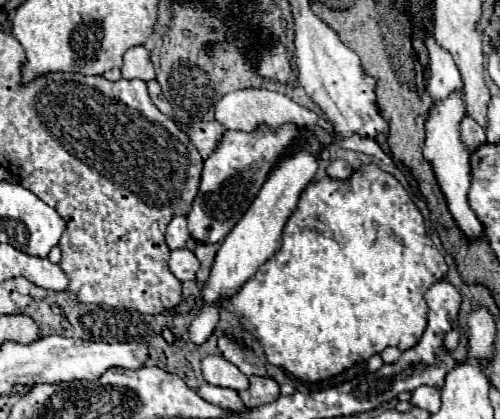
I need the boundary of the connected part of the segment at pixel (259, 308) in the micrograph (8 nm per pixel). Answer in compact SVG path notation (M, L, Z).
M368 163L368 165L362 165L360 169L356 169L350 179L340 181L340 179L324 177L320 181L312 181L304 189L304 193L300 195L300 201L298 201L296 211L290 215L290 219L288 219L288 223L284 227L282 247L276 251L274 257L270 257L256 271L256 275L252 279L248 279L244 283L244 287L238 291L238 295L232 297L232 307L242 317L244 325L258 337L260 345L266 351L268 363L272 363L276 367L282 367L284 371L292 373L294 377L298 377L302 381L316 383L316 381L324 381L328 377L338 375L340 371L352 367L358 361L368 361L372 355L382 353L390 345L392 347L398 347L400 351L406 351L406 349L414 347L420 341L420 337L422 337L422 333L426 329L428 307L426 307L426 301L424 301L424 293L428 291L430 285L434 285L436 281L444 279L446 269L448 269L448 265L446 265L444 257L440 255L440 251L430 241L430 237L426 235L424 219L422 219L418 207L412 203L412 199L406 193L406 189L390 173L382 171L374 163Z

